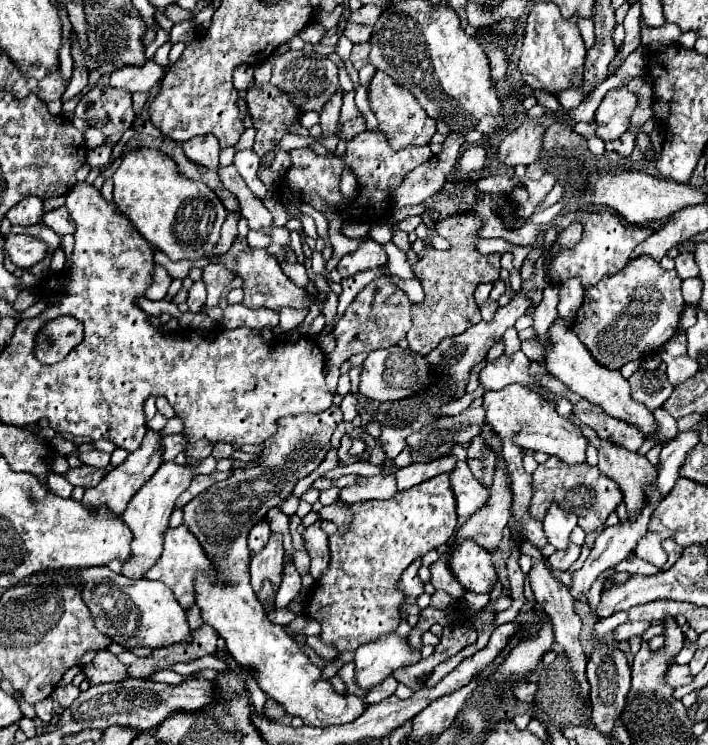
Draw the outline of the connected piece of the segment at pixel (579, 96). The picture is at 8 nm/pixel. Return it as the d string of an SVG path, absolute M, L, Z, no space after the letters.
M582 86L579 88L570 88L556 95L558 101L566 109L576 108L584 99Z

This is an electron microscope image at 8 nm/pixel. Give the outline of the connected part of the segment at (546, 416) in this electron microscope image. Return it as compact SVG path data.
M508 385L500 391L484 391L484 411L486 411L486 423L496 431L500 439L516 441L516 445L530 449L530 451L542 451L548 455L558 455L562 461L568 463L582 463L586 461L586 437L580 433L580 427L574 425L570 419L560 417L556 409L552 409L540 395L530 391L524 385Z

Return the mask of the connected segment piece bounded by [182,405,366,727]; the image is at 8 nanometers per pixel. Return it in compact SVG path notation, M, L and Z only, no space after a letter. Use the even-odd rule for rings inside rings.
M336 405L328 407L324 413L282 417L278 421L278 433L264 443L260 465L236 469L226 481L208 487L182 507L184 525L196 535L206 555L220 571L218 585L212 585L208 577L196 579L196 605L202 609L204 623L212 625L224 637L228 653L240 665L256 673L262 691L282 703L288 715L302 717L304 725L310 727L350 723L366 709L366 703L356 695L334 693L330 683L322 679L320 669L298 649L296 641L292 641L282 625L268 621L248 579L250 549L246 537L248 531L266 517L270 507L282 505L298 479L312 473L322 463L330 449L330 437L340 421L342 411Z

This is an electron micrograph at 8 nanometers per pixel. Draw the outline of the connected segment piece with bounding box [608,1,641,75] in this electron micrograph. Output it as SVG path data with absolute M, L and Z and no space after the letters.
M640 2L631 5L623 22L625 38L621 51L614 57L608 67L608 75L615 72L617 64L641 45L640 38Z

